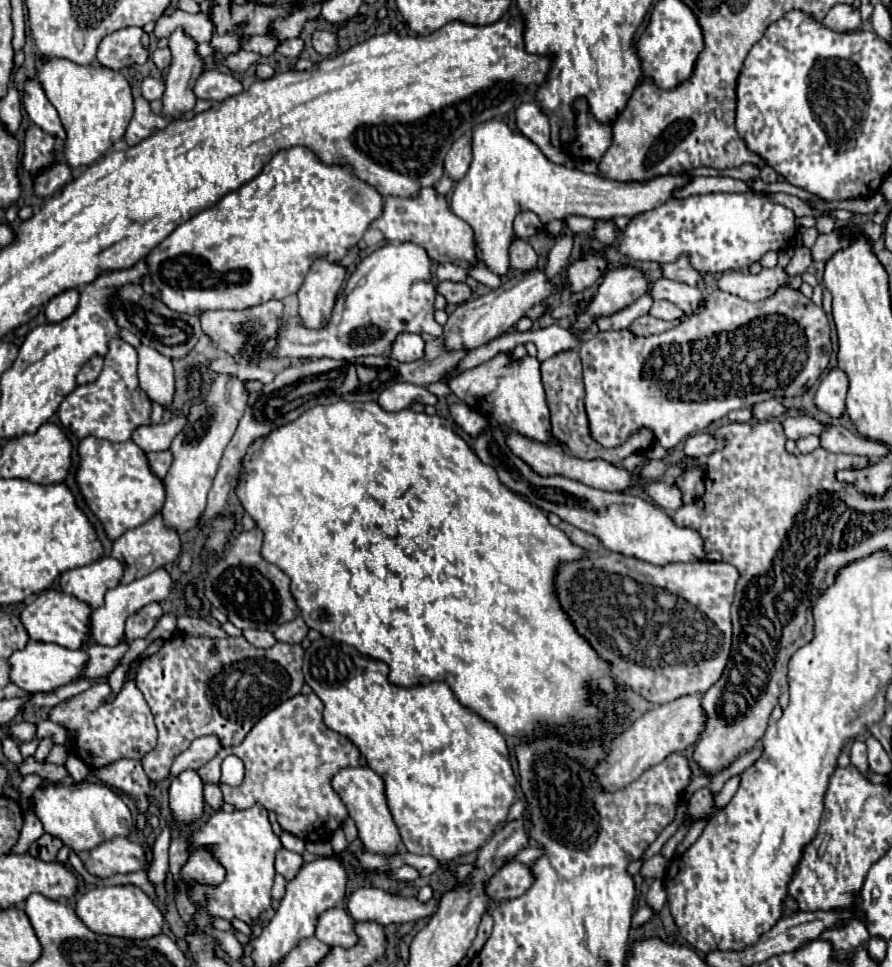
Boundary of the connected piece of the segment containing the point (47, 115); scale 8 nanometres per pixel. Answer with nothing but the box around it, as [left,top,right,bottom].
[22,78,66,138]

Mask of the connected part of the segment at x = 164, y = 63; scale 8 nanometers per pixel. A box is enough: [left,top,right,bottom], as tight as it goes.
[152,48,172,70]

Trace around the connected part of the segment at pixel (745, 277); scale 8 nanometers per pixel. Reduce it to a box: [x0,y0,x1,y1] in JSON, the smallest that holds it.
[718,248,802,300]

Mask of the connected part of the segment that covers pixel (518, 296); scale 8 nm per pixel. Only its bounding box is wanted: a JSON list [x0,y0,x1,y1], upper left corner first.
[444,270,556,352]

